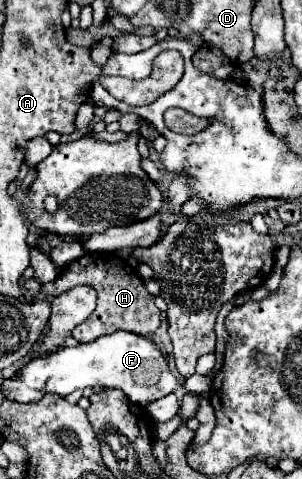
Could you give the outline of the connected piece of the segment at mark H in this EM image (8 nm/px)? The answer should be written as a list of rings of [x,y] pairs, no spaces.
[[[112,252],[84,254],[78,260],[74,260],[72,264],[68,264],[54,282],[44,284],[42,294],[44,296],[60,296],[62,292],[66,292],[66,288],[74,288],[80,284],[88,284],[96,290],[98,304],[96,304],[96,310],[88,316],[88,320],[78,324],[72,330],[72,336],[78,342],[92,342],[98,336],[112,334],[116,330],[126,330],[126,332],[134,332],[140,336],[150,336],[160,326],[160,310],[154,304],[154,296],[146,292],[144,282],[138,276],[138,272],[132,266],[128,266],[122,256],[112,254]]]

